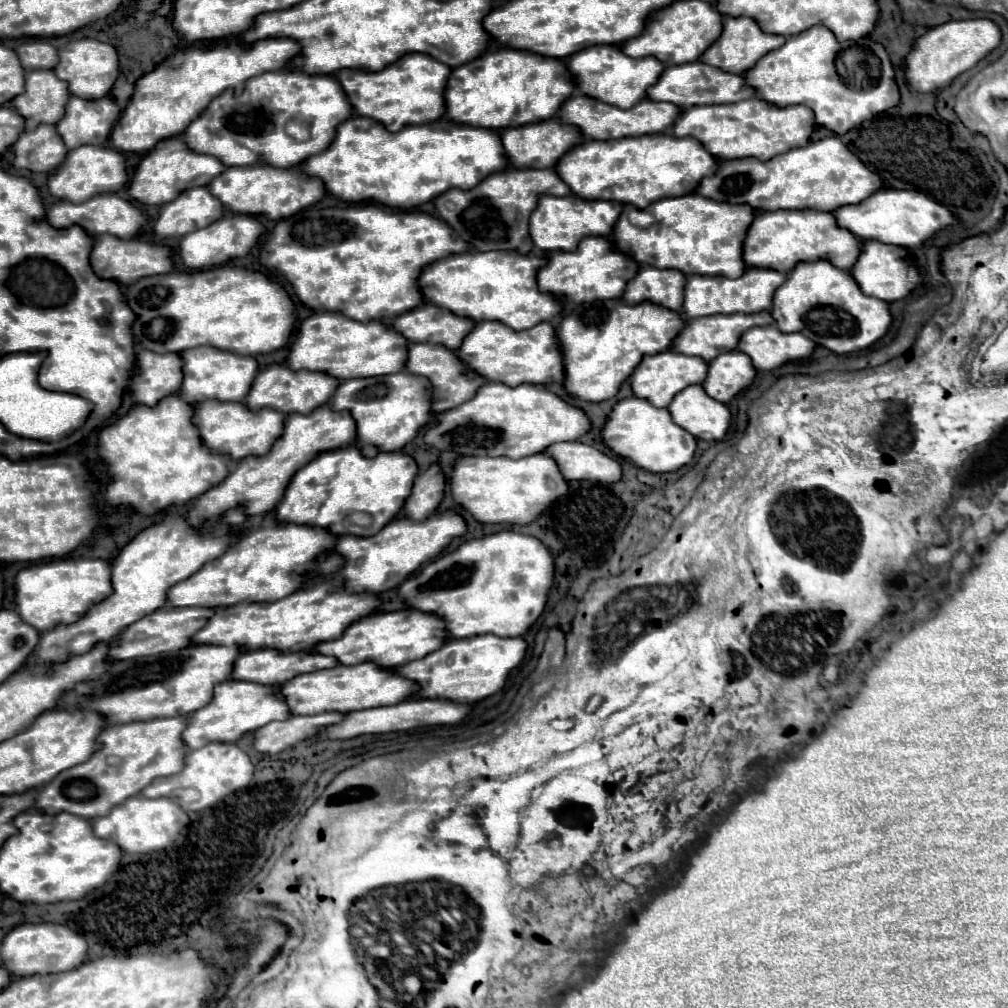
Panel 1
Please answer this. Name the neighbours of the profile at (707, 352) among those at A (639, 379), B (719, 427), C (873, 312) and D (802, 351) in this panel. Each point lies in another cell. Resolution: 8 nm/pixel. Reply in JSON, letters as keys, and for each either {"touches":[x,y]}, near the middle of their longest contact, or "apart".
{"A":{"touches":[689,355]},"B":"apart","C":{"touches":[771,316]},"D":{"touches":[748,329]}}

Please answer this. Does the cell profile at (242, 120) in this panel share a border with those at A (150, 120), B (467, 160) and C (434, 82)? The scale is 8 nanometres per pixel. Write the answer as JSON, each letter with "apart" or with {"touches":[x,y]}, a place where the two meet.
{"A":{"touches":[231,91]},"B":{"touches":[329,143]},"C":{"touches":[344,93]}}

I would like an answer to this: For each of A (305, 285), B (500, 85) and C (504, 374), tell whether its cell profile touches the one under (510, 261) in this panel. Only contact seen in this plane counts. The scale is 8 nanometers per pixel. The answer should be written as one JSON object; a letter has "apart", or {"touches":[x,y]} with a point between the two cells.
{"A":{"touches":[428,265]},"B":"apart","C":{"touches":[511,327]}}

